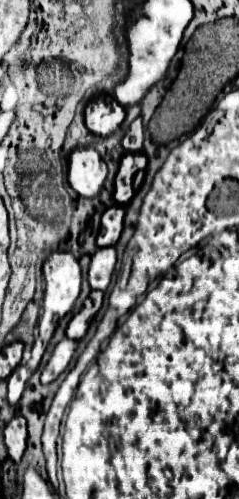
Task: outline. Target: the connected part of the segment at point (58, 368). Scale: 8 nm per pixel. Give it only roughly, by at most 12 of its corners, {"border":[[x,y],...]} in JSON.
{"border":[[62,339],[42,371],[42,385],[68,367],[78,343]]}

